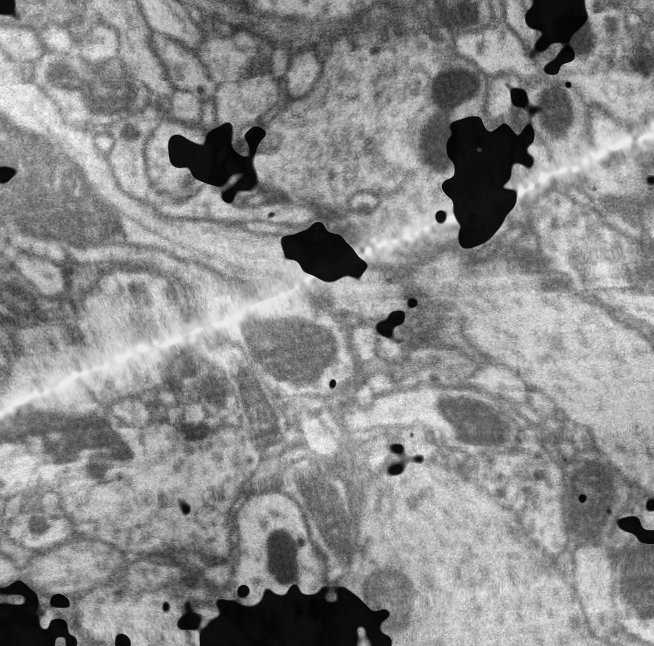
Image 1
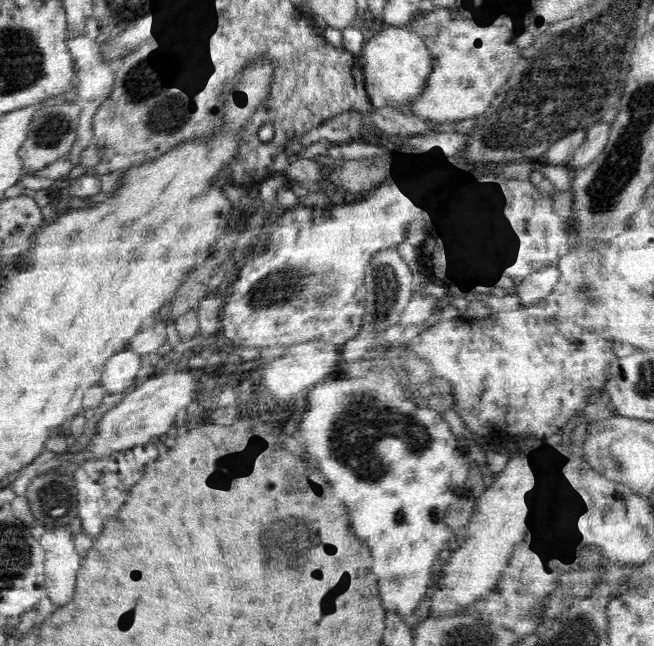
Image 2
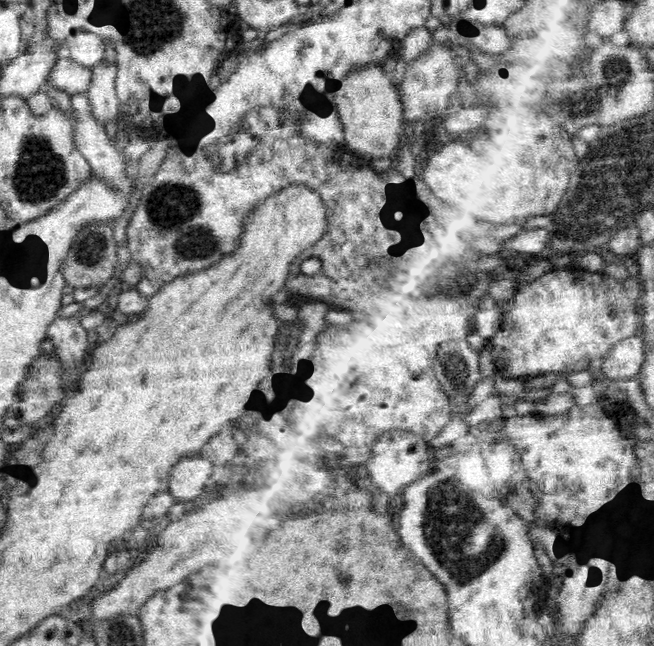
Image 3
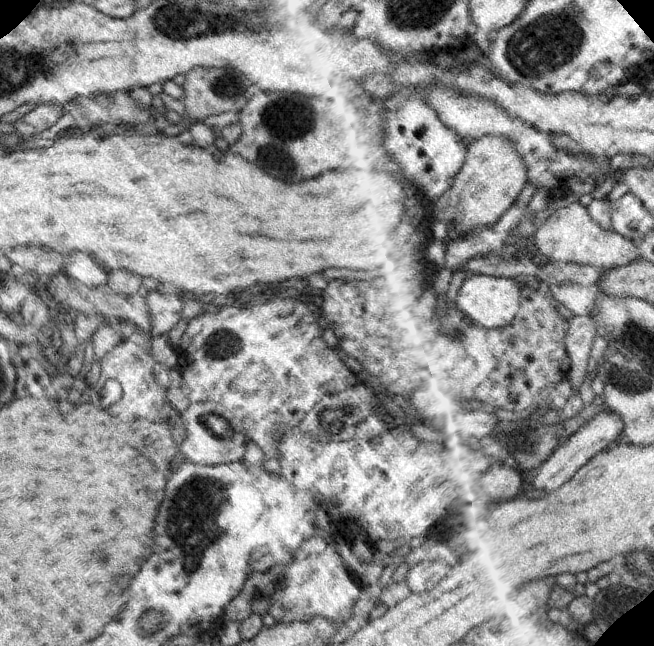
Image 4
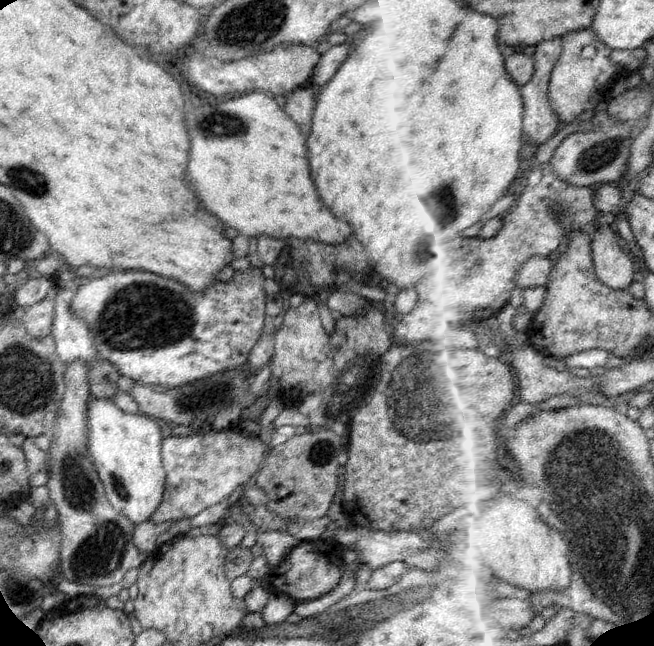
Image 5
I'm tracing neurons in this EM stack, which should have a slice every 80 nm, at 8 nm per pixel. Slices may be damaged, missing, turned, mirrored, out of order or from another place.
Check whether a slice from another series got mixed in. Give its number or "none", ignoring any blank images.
5

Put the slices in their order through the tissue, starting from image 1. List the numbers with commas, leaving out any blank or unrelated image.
1, 2, 3, 4

